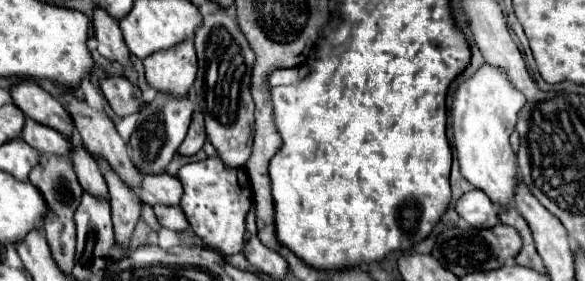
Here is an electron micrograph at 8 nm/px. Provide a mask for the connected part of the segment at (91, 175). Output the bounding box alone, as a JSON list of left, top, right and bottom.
[72,147,108,197]

